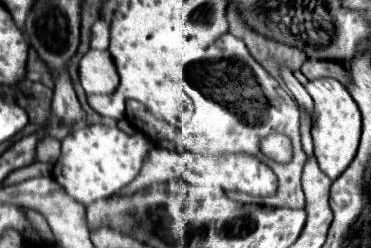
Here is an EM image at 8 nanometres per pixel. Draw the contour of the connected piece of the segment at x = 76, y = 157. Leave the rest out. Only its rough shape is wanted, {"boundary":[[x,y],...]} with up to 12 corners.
{"boundary":[[100,124],[61,142],[36,161],[84,207],[139,175],[146,136]]}

